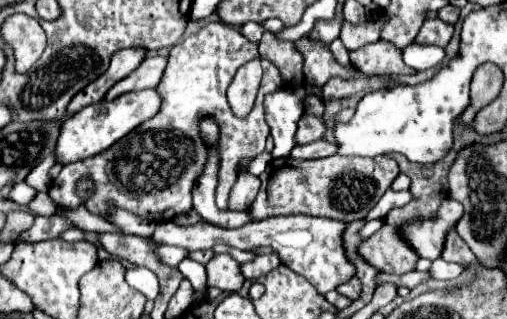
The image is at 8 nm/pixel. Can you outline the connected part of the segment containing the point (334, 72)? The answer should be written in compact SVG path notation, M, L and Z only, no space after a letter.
M304 36L304 42L294 42L296 50L304 56L304 84L322 88L330 78L352 78L358 74L358 68L350 64L340 64L334 54L330 52L330 46L324 42L312 42L308 36Z

